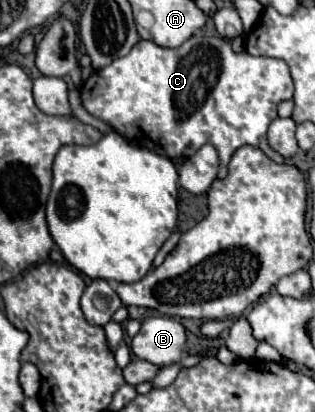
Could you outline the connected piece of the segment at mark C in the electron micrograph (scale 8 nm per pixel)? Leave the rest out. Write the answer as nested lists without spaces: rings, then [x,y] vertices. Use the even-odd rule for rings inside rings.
[[[195,33],[181,47],[165,49],[153,41],[139,41],[129,55],[115,59],[111,65],[93,71],[81,89],[83,107],[93,115],[109,123],[117,133],[129,141],[147,147],[169,159],[191,157],[207,141],[217,149],[221,167],[219,179],[227,177],[227,163],[231,155],[241,145],[253,145],[261,149],[275,163],[285,163],[285,159],[267,145],[267,127],[277,117],[277,105],[283,99],[293,97],[293,79],[289,75],[287,63],[271,57],[253,57],[235,53],[231,43],[223,37]]]

